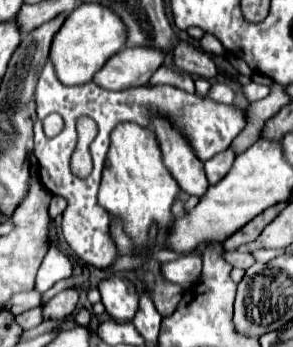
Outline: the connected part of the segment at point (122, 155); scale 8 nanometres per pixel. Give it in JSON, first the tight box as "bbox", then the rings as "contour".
{"bbox":[99,123,179,255],"contour":[[[121,123],[111,131],[111,147],[103,167],[103,179],[99,187],[99,203],[109,211],[111,217],[121,217],[125,233],[137,243],[139,255],[147,255],[149,227],[155,221],[159,225],[157,245],[161,247],[167,229],[173,223],[171,205],[177,199],[179,185],[167,173],[161,161],[161,149],[155,133],[149,127],[137,123]]]}

